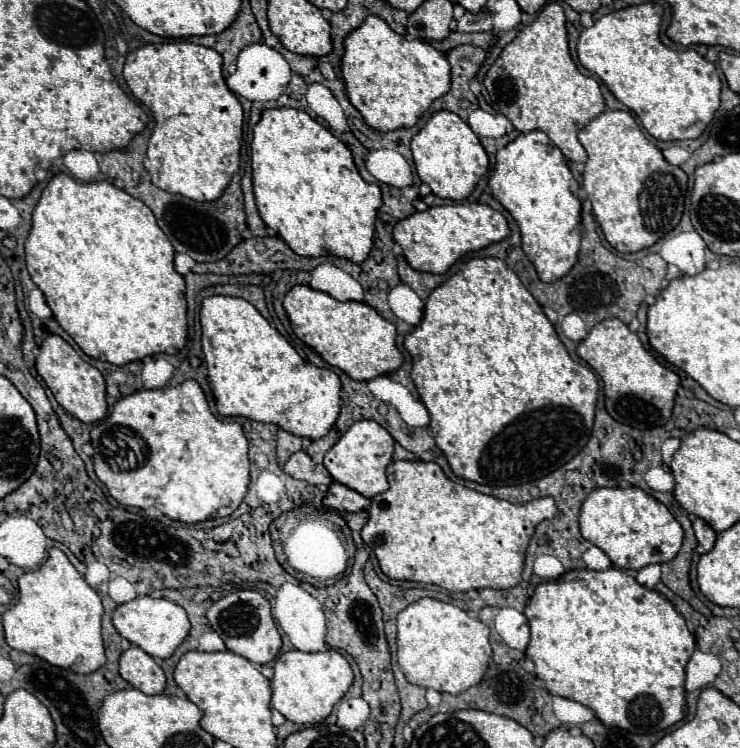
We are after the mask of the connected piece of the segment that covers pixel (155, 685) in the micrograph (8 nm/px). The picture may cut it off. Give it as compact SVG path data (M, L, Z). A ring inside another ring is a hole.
M136 645L122 653L120 675L146 695L160 695L166 687L166 675L160 665Z

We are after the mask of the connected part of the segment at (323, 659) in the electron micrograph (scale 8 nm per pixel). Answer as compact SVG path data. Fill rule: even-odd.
M288 651L282 653L274 661L274 677L272 677L272 709L280 711L288 721L298 725L316 725L324 721L332 707L344 697L354 681L352 669L344 655L338 651L318 651L318 653L302 653Z

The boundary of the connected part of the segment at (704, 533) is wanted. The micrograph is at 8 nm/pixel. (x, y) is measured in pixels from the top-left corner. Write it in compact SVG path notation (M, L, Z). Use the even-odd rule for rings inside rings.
M696 517L696 519L692 521L692 527L694 527L694 533L696 533L698 543L700 543L706 551L710 551L710 549L714 547L714 541L716 541L714 529L712 529L704 519L700 519L700 517Z

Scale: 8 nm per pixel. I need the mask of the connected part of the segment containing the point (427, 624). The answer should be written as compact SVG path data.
M424 597L410 603L398 613L398 665L410 683L430 687L440 693L458 695L480 683L484 677L492 647L488 643L488 627L468 617L466 611L452 603Z

